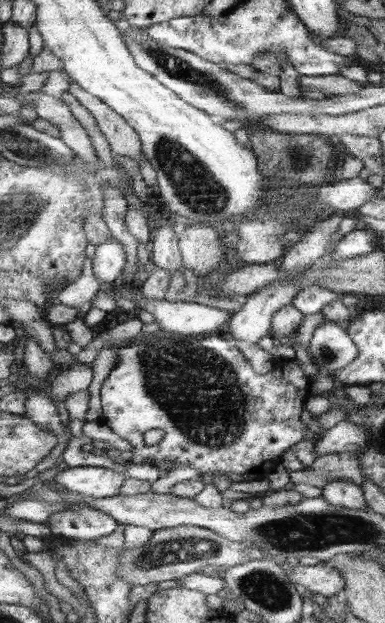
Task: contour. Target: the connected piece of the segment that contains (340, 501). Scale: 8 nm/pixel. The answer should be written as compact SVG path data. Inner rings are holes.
M334 479L322 488L322 495L332 505L347 507L358 511L368 507L367 499L364 497L364 490L353 481L342 481Z

